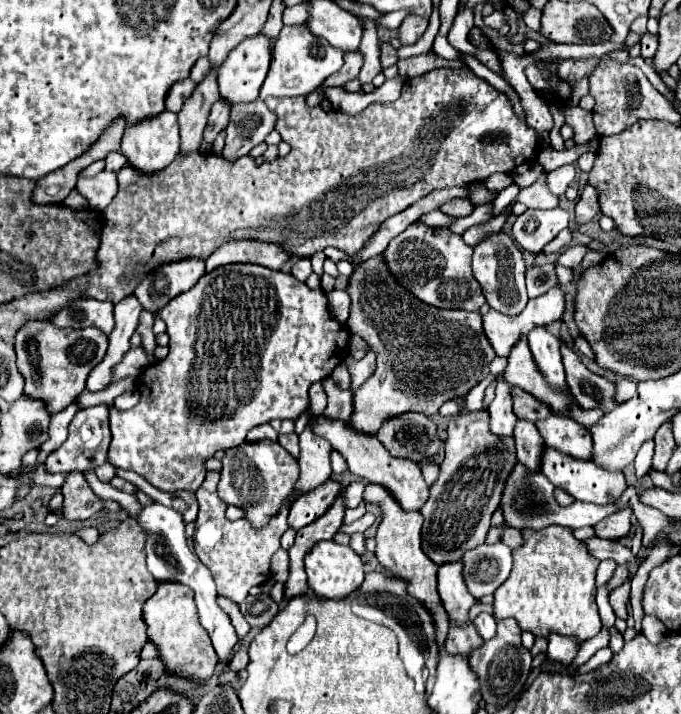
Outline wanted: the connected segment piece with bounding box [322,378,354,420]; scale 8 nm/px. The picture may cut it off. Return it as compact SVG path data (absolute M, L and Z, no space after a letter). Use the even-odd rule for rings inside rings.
M330 378L324 382L324 390L328 394L328 406L324 410L326 416L340 416L342 420L348 420L352 416L352 394L348 390L338 390Z

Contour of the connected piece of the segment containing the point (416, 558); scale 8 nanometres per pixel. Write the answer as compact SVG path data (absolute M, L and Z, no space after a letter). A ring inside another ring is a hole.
M368 484L366 486L366 492L364 492L364 500L368 502L374 502L380 506L382 510L382 520L378 524L378 530L376 530L376 558L380 560L380 564L392 574L392 576L398 576L398 578L406 578L410 582L408 586L408 592L416 598L420 598L428 610L432 612L434 616L434 622L436 622L436 628L438 628L438 642L442 644L444 638L446 638L446 632L448 632L448 614L442 606L442 600L438 596L438 590L436 590L436 564L422 552L422 522L424 522L424 516L418 512L418 510L404 510L400 506L400 502L392 496L392 492L388 492L388 488L382 488L380 484Z

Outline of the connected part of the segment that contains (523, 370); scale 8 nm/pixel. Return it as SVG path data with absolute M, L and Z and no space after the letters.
M520 340L512 348L512 352L508 354L508 366L502 372L502 376L508 382L514 382L522 390L536 396L538 400L544 400L546 404L550 404L550 408L556 414L566 414L566 412L562 412L562 396L554 396L554 392L550 392L550 388L546 388L538 368L534 368L534 360L530 356L530 350L526 348L526 340Z

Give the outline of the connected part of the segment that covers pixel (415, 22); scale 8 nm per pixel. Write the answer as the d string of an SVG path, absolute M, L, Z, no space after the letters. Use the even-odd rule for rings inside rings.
M406 16L398 28L398 40L402 46L414 44L426 30L428 20L422 20L422 16Z

